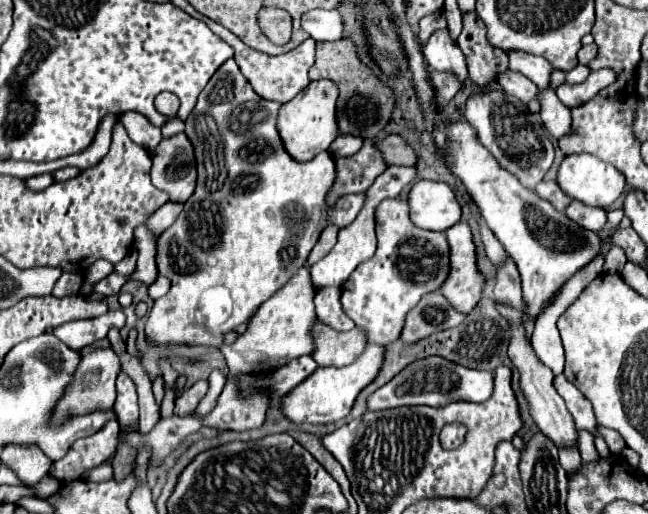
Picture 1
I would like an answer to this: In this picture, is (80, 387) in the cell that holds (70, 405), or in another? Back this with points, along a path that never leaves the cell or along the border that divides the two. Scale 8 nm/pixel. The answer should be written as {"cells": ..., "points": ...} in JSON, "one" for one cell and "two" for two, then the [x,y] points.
{"cells":"one","points":[[76,395]]}

